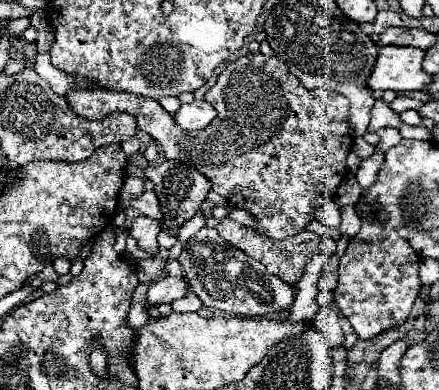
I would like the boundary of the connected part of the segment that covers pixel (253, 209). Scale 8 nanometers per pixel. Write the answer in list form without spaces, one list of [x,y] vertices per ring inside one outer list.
[[[262,53],[242,55],[242,57],[238,57],[236,61],[230,61],[224,67],[224,71],[220,73],[218,81],[206,91],[205,99],[209,103],[212,103],[212,107],[216,109],[217,115],[214,117],[214,123],[210,123],[210,127],[206,127],[202,131],[186,131],[186,129],[178,127],[176,121],[174,121],[174,117],[170,113],[166,113],[158,101],[146,99],[146,97],[140,97],[140,95],[130,95],[126,91],[84,91],[82,89],[82,91],[68,91],[66,93],[66,99],[68,99],[70,107],[72,107],[72,111],[78,113],[78,115],[82,115],[82,117],[86,117],[86,119],[102,119],[102,117],[114,113],[114,111],[126,111],[126,113],[134,115],[136,121],[138,121],[138,127],[142,131],[146,131],[148,135],[154,137],[154,141],[162,147],[166,159],[172,159],[172,161],[188,161],[198,173],[202,173],[202,175],[208,177],[208,181],[212,183],[212,191],[216,191],[218,195],[222,195],[234,207],[240,207],[240,209],[250,211],[260,221],[258,229],[264,231],[264,233],[268,233],[268,237],[272,237],[272,239],[284,239],[286,235],[296,235],[298,231],[302,231],[306,227],[306,223],[310,219],[314,219],[314,207],[318,207],[318,205],[326,203],[328,199],[332,199],[336,195],[338,185],[346,177],[346,155],[352,149],[352,145],[350,145],[350,127],[348,127],[348,99],[344,95],[336,93],[336,91],[330,91],[330,89],[308,91],[306,87],[302,87],[302,83],[298,83],[298,79],[294,75],[288,73],[286,65],[280,59],[276,59],[276,57],[264,57]]]

